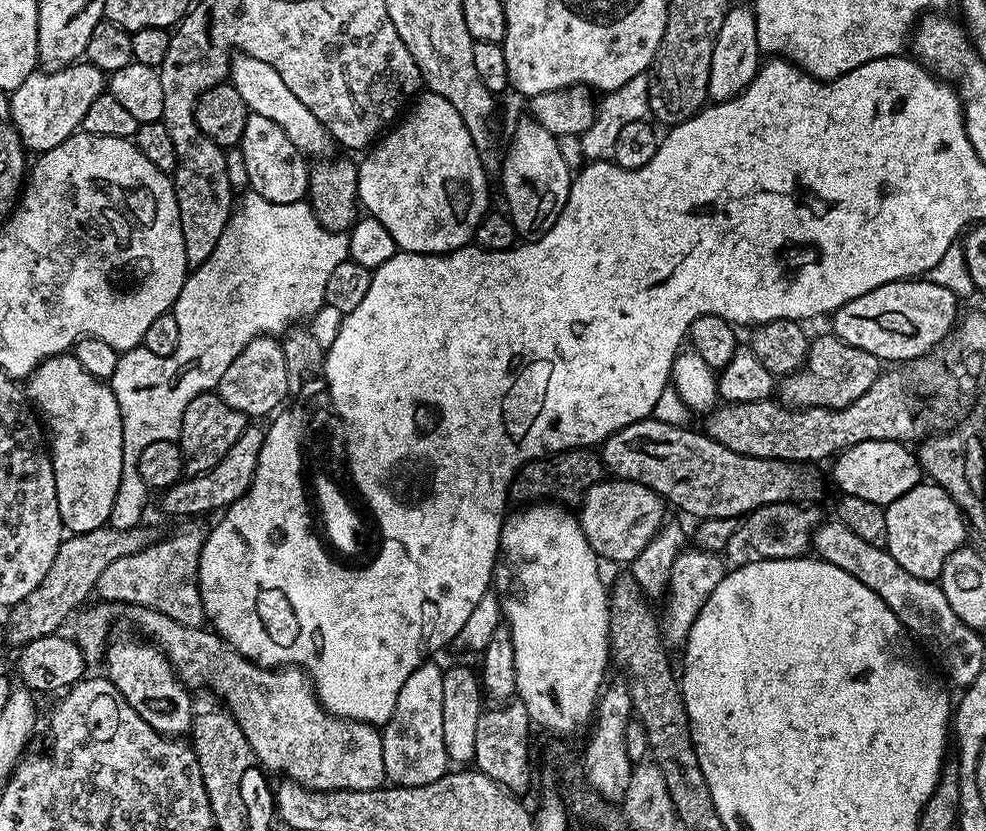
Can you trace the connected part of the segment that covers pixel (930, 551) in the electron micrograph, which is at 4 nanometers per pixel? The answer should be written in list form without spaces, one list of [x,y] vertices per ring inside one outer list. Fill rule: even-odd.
[[[921,482],[902,494],[896,501],[892,501],[884,509],[886,514],[886,542],[888,553],[902,566],[914,574],[914,578],[939,581],[942,566],[946,566],[946,558],[954,554],[965,543],[964,528],[966,517],[942,490],[931,482]]]

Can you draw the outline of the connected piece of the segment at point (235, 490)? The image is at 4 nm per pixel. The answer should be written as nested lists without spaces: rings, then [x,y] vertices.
[[[249,426],[238,438],[238,442],[234,442],[234,446],[230,446],[230,450],[222,458],[222,462],[218,462],[218,466],[214,466],[210,470],[206,470],[197,476],[189,475],[187,478],[181,478],[176,484],[172,484],[163,493],[164,508],[172,516],[184,516],[180,518],[200,518],[196,516],[204,516],[207,512],[219,513],[226,510],[238,498],[242,498],[242,494],[248,492],[249,486],[256,478],[256,467],[258,466],[258,454],[262,454],[264,449],[265,429]]]

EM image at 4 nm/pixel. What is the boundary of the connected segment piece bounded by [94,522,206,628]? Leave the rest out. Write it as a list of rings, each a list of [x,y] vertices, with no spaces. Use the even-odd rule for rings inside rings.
[[[196,522],[181,524],[184,525],[177,532],[168,532],[162,540],[146,546],[140,553],[115,559],[98,578],[95,595],[109,604],[133,604],[158,610],[158,614],[166,614],[166,618],[174,618],[174,622],[182,622],[182,626],[205,627],[206,609],[200,593],[200,555],[206,543],[206,532]]]

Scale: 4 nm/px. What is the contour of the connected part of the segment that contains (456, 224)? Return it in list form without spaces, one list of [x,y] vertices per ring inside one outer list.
[[[425,91],[415,97],[411,108],[403,117],[404,125],[401,128],[393,127],[367,153],[369,156],[359,161],[356,169],[358,200],[363,211],[390,232],[401,253],[454,254],[459,248],[469,247],[473,243],[476,227],[482,222],[485,212],[489,211],[490,176],[482,166],[478,150],[470,138],[470,130],[466,130],[462,122],[462,114],[458,114],[458,110],[454,110],[446,98]]]

